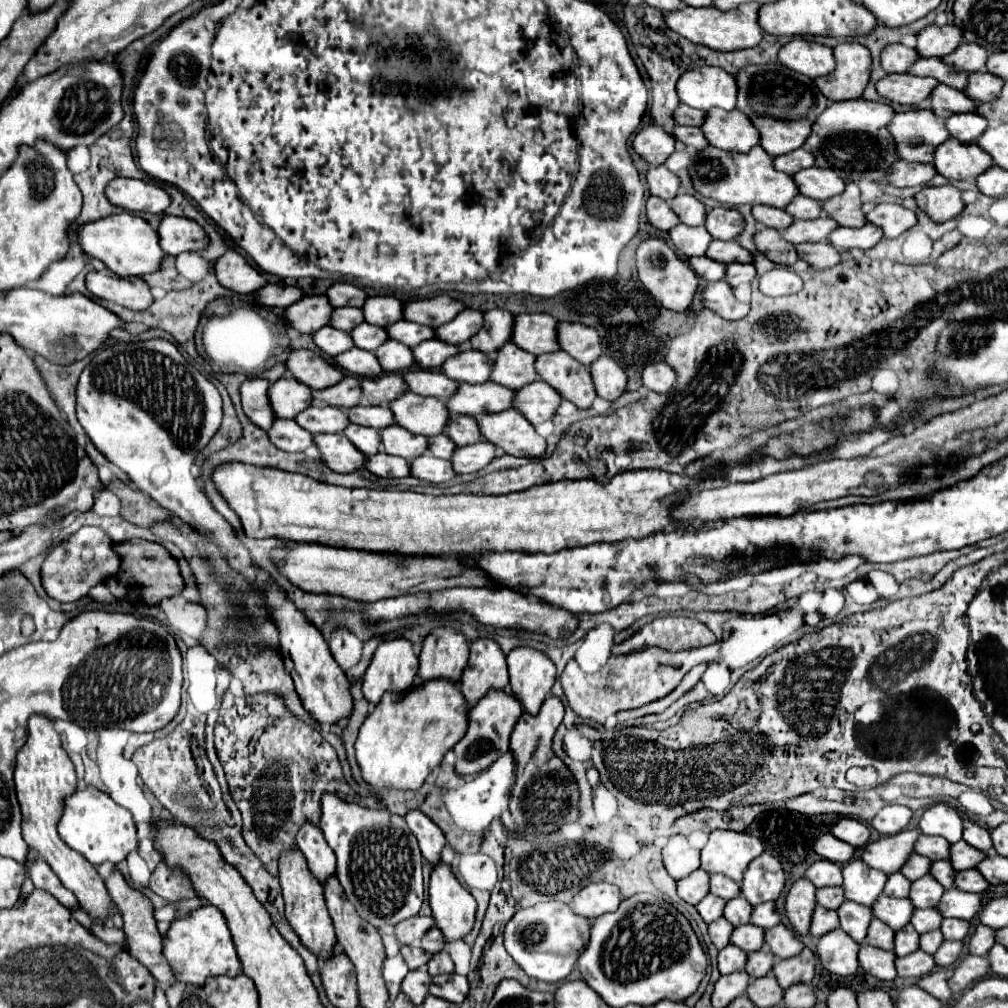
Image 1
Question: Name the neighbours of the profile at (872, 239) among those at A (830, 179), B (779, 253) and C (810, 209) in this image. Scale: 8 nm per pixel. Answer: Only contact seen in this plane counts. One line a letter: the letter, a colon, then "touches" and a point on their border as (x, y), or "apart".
A: apart
B: apart
C: apart

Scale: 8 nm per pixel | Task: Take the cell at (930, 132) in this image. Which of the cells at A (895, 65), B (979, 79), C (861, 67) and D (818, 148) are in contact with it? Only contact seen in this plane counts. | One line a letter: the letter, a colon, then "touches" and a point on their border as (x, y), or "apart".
A: apart
B: apart
C: apart
D: touches (891, 136)

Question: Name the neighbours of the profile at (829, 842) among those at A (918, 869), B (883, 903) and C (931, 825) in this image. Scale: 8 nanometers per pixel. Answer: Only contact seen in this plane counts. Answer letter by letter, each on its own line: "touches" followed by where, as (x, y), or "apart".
A: apart
B: apart
C: apart

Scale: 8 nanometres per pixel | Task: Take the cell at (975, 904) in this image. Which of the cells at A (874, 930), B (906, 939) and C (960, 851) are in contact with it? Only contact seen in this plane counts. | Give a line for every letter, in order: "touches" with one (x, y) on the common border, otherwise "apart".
A: apart
B: apart
C: apart

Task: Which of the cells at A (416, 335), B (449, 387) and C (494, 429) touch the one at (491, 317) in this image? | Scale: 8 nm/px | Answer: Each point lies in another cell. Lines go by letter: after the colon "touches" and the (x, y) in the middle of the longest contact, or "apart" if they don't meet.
A: apart
B: apart
C: apart

